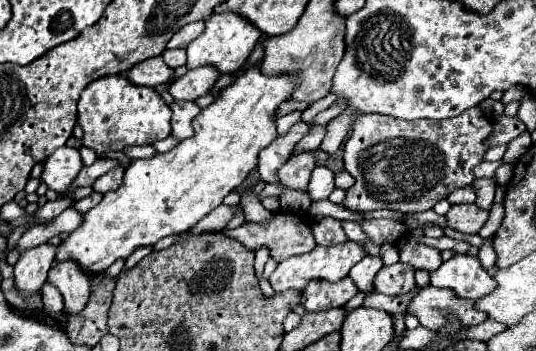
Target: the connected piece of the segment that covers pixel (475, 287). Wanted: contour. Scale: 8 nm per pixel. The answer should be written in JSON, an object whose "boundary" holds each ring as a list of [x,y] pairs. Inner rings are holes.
{"boundary":[[[453,254],[453,258],[431,272],[431,284],[437,288],[451,288],[457,296],[473,300],[489,294],[497,286],[479,258],[469,254]]]}

